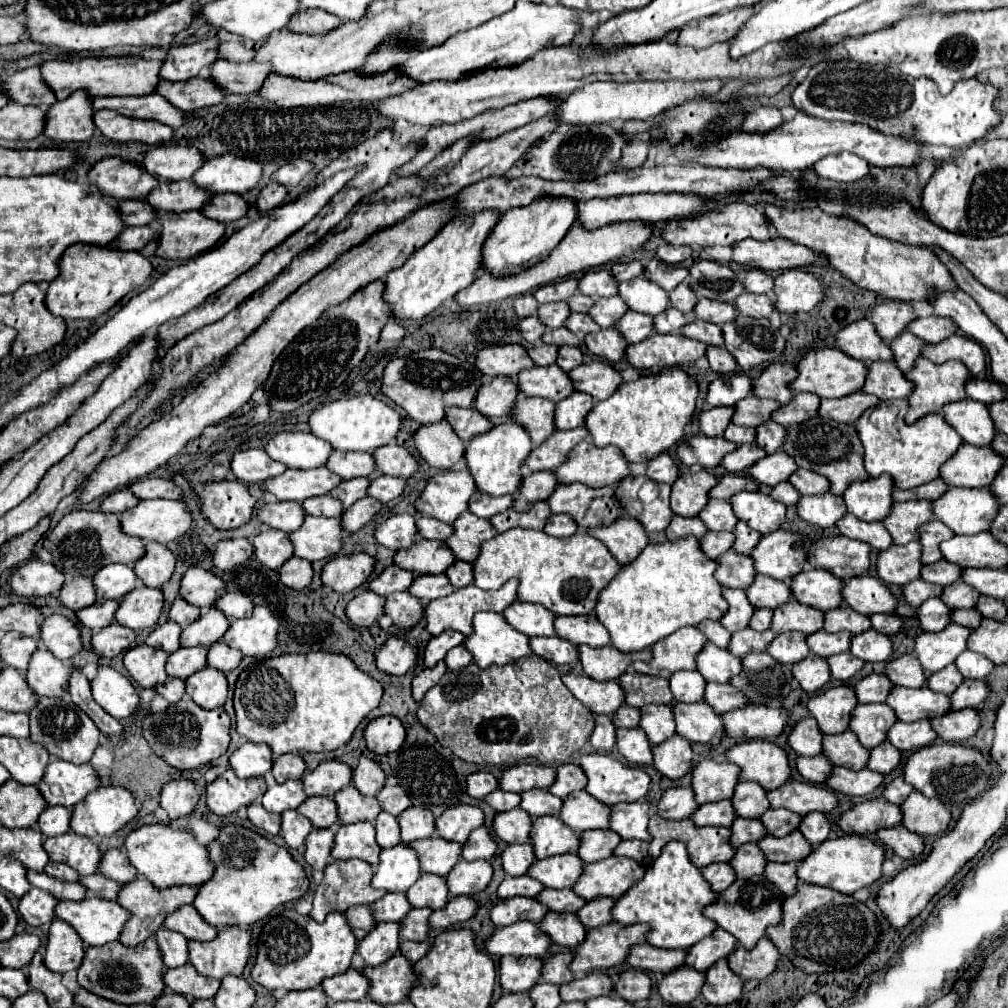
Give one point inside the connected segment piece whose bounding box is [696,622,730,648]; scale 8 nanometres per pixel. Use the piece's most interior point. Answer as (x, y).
(714, 632)

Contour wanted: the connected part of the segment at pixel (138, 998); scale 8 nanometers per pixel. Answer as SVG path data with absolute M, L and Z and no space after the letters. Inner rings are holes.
M148 938L146 942L140 942L134 948L126 948L120 942L110 942L106 946L86 948L84 960L78 968L78 984L90 990L92 994L118 1004L138 1004L138 1002L150 1004L162 994L162 988L164 988L162 968L164 964L154 938ZM108 966L110 966L110 974L108 974ZM118 974L124 974L124 976L118 976Z

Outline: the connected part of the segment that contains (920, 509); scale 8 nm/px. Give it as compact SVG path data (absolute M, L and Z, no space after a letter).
M912 500L912 502L894 502L894 510L890 510L888 518L882 520L886 530L892 536L894 544L906 544L918 538L918 526L932 520L930 502L928 500Z

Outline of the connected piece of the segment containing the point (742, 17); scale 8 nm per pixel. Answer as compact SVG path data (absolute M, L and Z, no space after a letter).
M750 6L750 10L732 10L730 14L716 14L714 18L706 18L702 22L690 22L686 30L680 30L678 44L694 46L694 48L708 48L714 42L730 40L730 34L756 12L758 6Z

